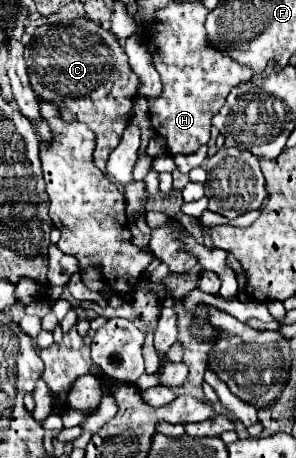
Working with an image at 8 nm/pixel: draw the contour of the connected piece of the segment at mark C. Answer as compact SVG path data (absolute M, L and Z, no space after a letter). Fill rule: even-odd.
M79 17L59 25L41 25L33 33L31 41L25 45L25 61L27 61L27 73L31 79L31 89L35 91L35 95L43 97L43 101L51 101L53 105L57 105L63 121L85 123L95 133L97 147L93 153L93 161L105 173L107 159L121 141L121 135L129 123L129 111L133 107L133 99L141 85L115 33L105 31L101 25L93 23L87 17Z

